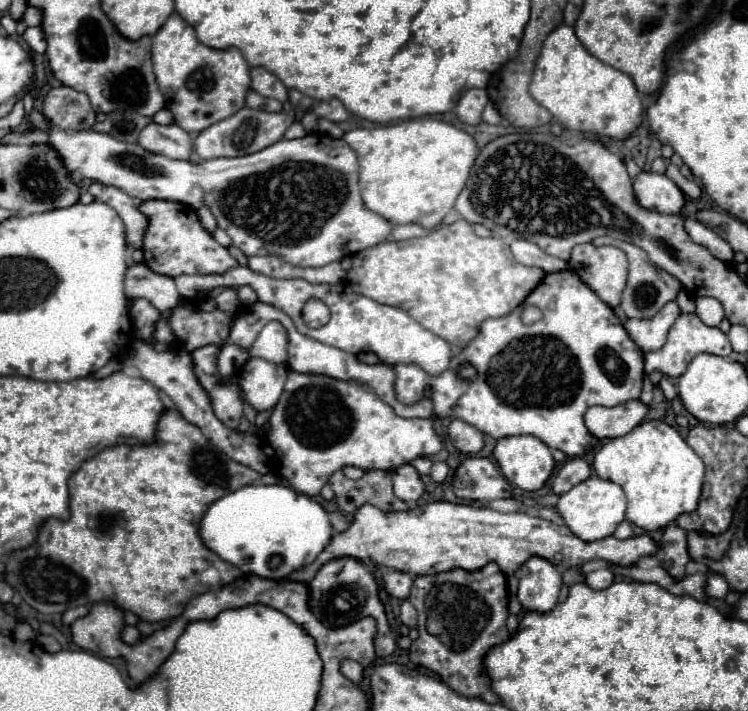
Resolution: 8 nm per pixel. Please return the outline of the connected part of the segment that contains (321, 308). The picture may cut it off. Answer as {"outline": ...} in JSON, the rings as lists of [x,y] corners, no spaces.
{"outline":[[[308,300],[304,310],[302,310],[304,322],[312,328],[320,328],[330,320],[330,310],[326,304],[322,304],[320,300]]]}

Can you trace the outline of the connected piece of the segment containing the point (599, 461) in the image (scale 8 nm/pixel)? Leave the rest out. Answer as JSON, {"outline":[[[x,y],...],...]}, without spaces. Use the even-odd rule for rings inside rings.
{"outline":[[[650,420],[638,424],[626,436],[612,438],[602,444],[594,456],[594,472],[602,480],[622,486],[628,500],[626,520],[646,532],[654,532],[672,524],[680,514],[694,512],[698,508],[704,462],[684,442],[676,428],[660,420]]]}

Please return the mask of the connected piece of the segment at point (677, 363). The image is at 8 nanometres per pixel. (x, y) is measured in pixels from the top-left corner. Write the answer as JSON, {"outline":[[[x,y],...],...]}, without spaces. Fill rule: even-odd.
{"outline":[[[680,314],[678,320],[674,322],[674,326],[670,328],[668,332],[668,340],[666,344],[656,350],[656,352],[650,352],[650,354],[644,354],[644,372],[650,374],[652,370],[660,370],[662,374],[670,376],[670,378],[678,378],[680,374],[686,372],[690,360],[696,356],[696,354],[702,354],[702,352],[708,352],[708,354],[716,354],[716,356],[730,356],[732,352],[732,346],[730,346],[730,340],[728,336],[716,328],[716,326],[706,326],[696,314]]]}

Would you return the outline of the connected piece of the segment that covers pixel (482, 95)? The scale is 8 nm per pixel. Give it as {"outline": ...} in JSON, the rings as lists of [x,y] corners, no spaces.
{"outline":[[[472,88],[472,90],[466,90],[456,106],[456,116],[464,122],[464,124],[470,124],[470,126],[476,126],[480,124],[482,120],[482,110],[488,102],[488,94],[486,90],[480,90],[480,88]]]}

